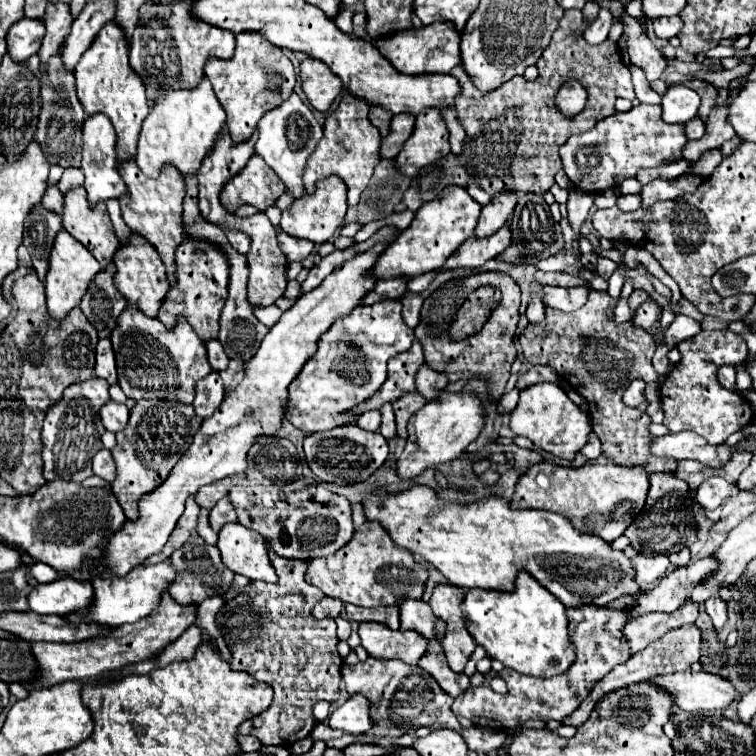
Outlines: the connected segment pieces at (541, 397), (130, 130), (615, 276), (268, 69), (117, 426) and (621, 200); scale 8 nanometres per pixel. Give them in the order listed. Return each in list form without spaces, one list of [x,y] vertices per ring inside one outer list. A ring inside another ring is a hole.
[[[538,383],[520,393],[520,401],[510,413],[510,429],[516,435],[528,437],[538,449],[552,453],[554,457],[574,461],[574,457],[588,443],[588,437],[592,433],[592,421],[588,413],[572,403],[556,383]]]
[[[110,21],[110,25],[106,25],[106,29],[98,33],[98,37],[94,39],[94,45],[82,55],[82,61],[74,69],[74,77],[76,77],[76,95],[86,111],[86,117],[104,113],[116,129],[118,159],[120,161],[134,159],[138,133],[142,129],[142,121],[150,113],[150,105],[146,101],[142,79],[130,69],[128,43],[124,39],[124,33],[114,21]]]
[[[620,263],[618,269],[614,271],[608,280],[608,290],[607,292],[615,299],[619,298],[622,287],[624,284],[624,270],[625,267]]]
[[[258,33],[236,35],[236,53],[230,61],[210,59],[204,69],[220,105],[226,111],[226,125],[234,145],[248,141],[266,111],[282,105],[294,93],[294,67],[290,59]]]
[[[108,401],[108,405],[100,409],[100,421],[112,433],[124,431],[126,425],[128,425],[128,409],[126,409],[126,405]]]
[[[620,195],[618,197],[618,207],[622,211],[636,211],[642,205],[642,199],[638,195]]]

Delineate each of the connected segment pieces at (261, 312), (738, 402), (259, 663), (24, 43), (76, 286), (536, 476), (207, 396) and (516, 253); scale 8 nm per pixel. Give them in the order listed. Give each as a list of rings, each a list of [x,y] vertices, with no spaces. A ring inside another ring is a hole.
[[[270,305],[266,309],[254,309],[254,315],[266,325],[266,327],[274,327],[282,315],[282,311],[276,305]]]
[[[700,331],[690,341],[678,345],[678,349],[682,359],[660,385],[660,403],[666,413],[664,425],[672,433],[694,431],[700,437],[706,437],[706,441],[712,445],[724,443],[732,433],[740,431],[754,419],[748,401],[742,395],[724,389],[716,379],[716,373],[722,365],[736,367],[746,359],[746,341],[732,331]]]
[[[270,551],[270,561],[278,573],[276,585],[250,583],[244,595],[258,595],[258,609],[224,605],[218,613],[224,641],[232,651],[230,669],[246,671],[257,681],[268,683],[274,689],[274,701],[266,713],[240,725],[240,735],[254,735],[264,745],[290,747],[294,741],[312,733],[318,723],[312,715],[316,701],[338,701],[342,659],[336,651],[336,621],[316,619],[312,607],[324,597],[318,587],[304,581],[308,563],[302,559],[284,559]],[[250,611],[256,611],[254,615]]]
[[[24,17],[18,23],[14,23],[6,35],[8,55],[12,57],[12,61],[24,63],[30,55],[38,53],[40,43],[42,43],[42,33],[46,33],[44,29],[46,29],[44,23],[36,19]]]
[[[60,231],[50,253],[50,269],[46,275],[46,307],[50,317],[62,321],[74,307],[78,307],[100,269],[102,267],[98,265],[98,261],[94,261],[94,255],[82,243],[74,241],[70,233]]]
[[[540,461],[520,477],[510,507],[556,511],[568,517],[576,529],[584,533],[594,533],[604,541],[614,541],[642,511],[648,487],[648,475],[640,465],[626,467],[614,463],[594,463],[584,465],[580,469],[572,469]]]
[[[212,371],[210,377],[204,377],[196,385],[196,399],[194,399],[196,415],[202,419],[210,417],[218,409],[222,399],[224,399],[224,383],[218,371]]]
[[[534,193],[518,195],[518,205],[514,209],[514,215],[510,219],[510,231],[512,231],[512,243],[506,247],[496,259],[504,263],[526,263],[526,265],[536,265],[540,259],[548,259],[556,253],[562,251],[564,241],[562,241],[562,231],[560,225],[552,219],[548,203],[544,203],[544,197],[538,197]]]

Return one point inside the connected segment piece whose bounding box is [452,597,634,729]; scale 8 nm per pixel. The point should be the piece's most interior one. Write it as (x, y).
(597, 633)

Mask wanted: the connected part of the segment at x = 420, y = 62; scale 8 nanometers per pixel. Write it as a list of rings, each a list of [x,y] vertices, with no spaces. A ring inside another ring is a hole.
[[[434,23],[420,29],[412,27],[406,31],[396,31],[390,37],[374,41],[374,45],[392,63],[392,67],[404,75],[450,73],[452,67],[460,65],[460,35],[450,23]]]

